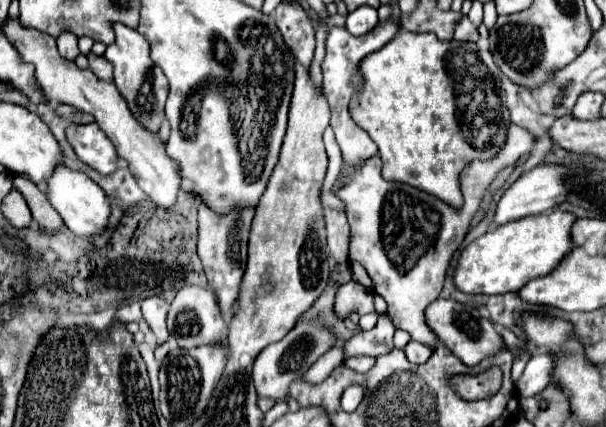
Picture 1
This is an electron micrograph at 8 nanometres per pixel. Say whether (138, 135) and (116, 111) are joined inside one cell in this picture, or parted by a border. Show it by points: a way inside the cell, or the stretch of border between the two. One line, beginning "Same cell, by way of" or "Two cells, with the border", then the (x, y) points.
Same cell, by way of (122, 125)

